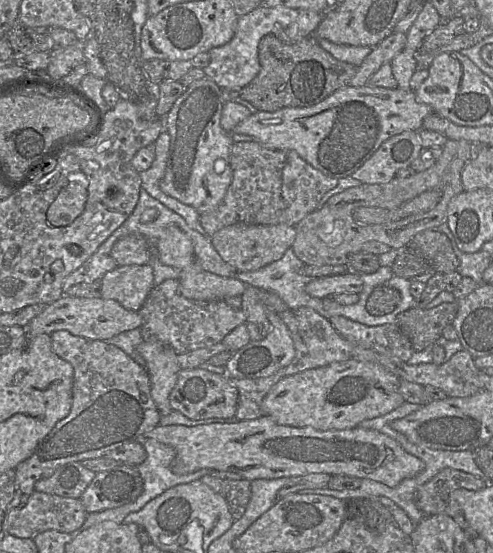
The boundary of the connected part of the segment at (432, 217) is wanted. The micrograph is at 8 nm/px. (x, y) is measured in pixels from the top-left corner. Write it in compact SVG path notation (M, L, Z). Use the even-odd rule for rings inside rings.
M448 139L439 159L427 170L415 172L407 178L395 176L387 183L362 184L332 196L321 209L314 210L295 226L296 237L292 245L294 254L305 265L347 265L349 257L360 252L362 245L369 241L387 244L392 249L407 247L417 233L437 229L446 221L449 202L464 191L461 175L465 165L474 156L474 146L466 140ZM428 190L439 190L441 193L440 200L432 209L399 220L386 221L388 210L397 209Z

